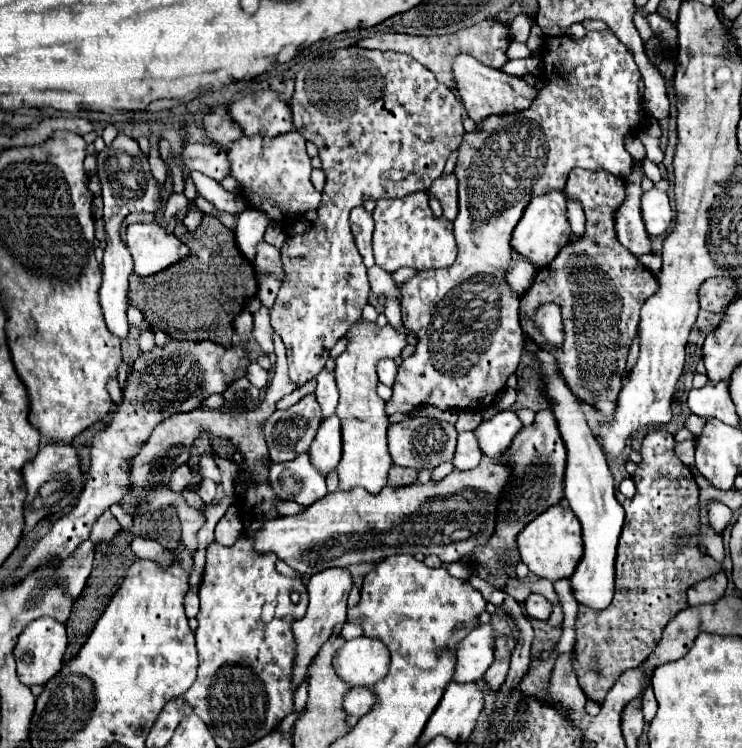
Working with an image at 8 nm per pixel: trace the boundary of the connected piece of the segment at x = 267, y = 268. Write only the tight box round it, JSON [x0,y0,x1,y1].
[254,242,284,280]

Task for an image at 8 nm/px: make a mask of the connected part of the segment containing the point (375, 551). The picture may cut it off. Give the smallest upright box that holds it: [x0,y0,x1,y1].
[254,456,510,576]

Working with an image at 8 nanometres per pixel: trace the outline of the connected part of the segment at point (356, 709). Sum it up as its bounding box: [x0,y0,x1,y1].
[344,686,376,716]

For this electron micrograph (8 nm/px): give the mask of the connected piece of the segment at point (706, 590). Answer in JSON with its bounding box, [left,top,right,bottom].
[687,572,726,606]

